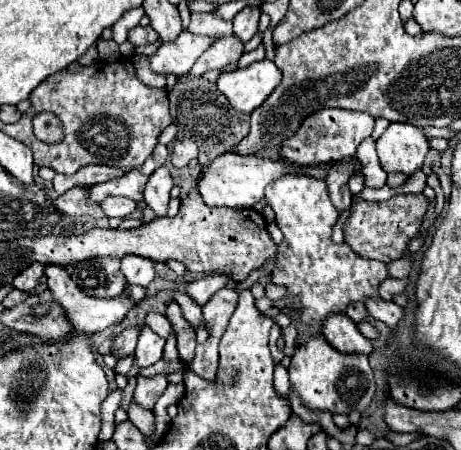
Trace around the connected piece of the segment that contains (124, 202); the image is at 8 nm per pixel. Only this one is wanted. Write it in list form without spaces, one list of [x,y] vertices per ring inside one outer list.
[[[106,197],[100,207],[106,217],[128,217],[136,209],[136,201],[128,197]]]

